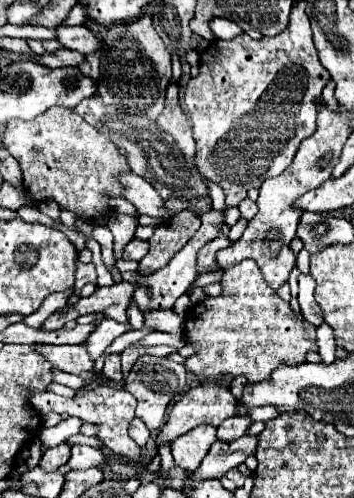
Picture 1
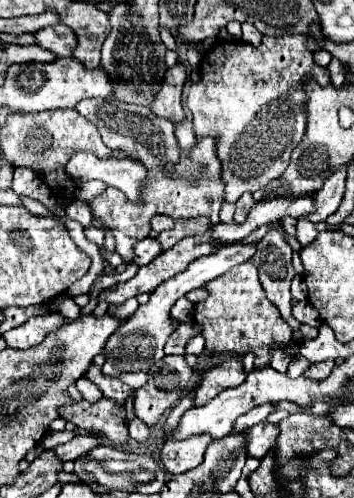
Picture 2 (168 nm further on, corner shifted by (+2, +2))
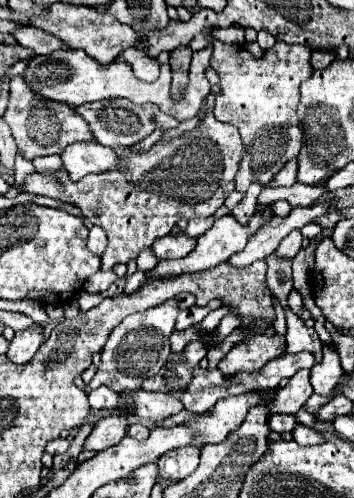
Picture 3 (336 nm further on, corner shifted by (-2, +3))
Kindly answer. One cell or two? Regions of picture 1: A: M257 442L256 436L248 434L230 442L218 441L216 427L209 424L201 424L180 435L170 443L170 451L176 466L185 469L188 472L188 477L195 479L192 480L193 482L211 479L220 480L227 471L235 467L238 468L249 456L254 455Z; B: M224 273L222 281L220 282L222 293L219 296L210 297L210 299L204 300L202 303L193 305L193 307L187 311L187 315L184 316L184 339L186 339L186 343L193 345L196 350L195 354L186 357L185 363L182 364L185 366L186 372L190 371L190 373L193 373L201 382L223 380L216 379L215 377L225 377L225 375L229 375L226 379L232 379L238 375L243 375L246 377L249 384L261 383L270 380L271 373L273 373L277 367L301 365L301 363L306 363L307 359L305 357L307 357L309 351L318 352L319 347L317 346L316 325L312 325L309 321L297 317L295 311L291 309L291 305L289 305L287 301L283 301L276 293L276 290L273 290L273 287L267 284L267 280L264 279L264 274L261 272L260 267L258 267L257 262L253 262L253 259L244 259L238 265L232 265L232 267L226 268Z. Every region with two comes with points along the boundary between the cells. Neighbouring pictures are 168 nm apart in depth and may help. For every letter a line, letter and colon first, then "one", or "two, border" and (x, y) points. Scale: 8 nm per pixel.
A: two, border (217, 441), (208, 449), (196, 469), (188, 472)
B: one

